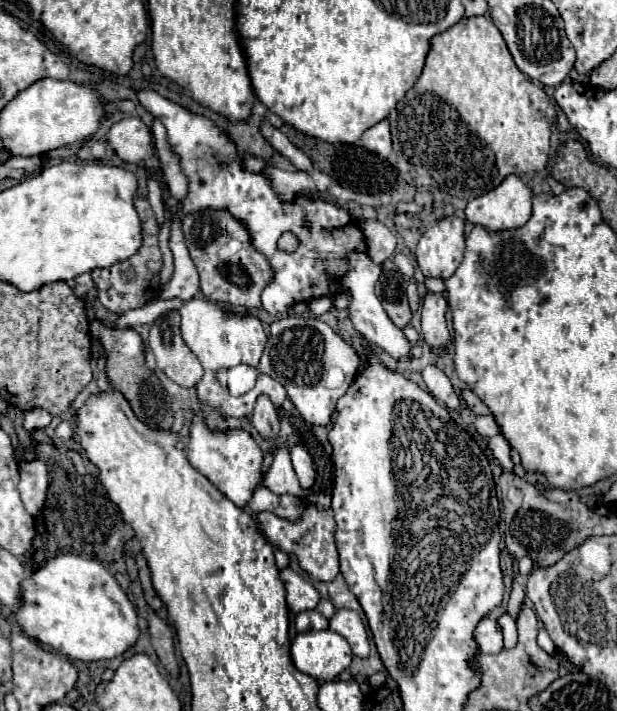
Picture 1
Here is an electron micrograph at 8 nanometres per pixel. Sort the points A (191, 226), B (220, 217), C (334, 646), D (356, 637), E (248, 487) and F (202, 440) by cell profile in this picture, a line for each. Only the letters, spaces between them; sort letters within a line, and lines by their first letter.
A B
C
D
E F

